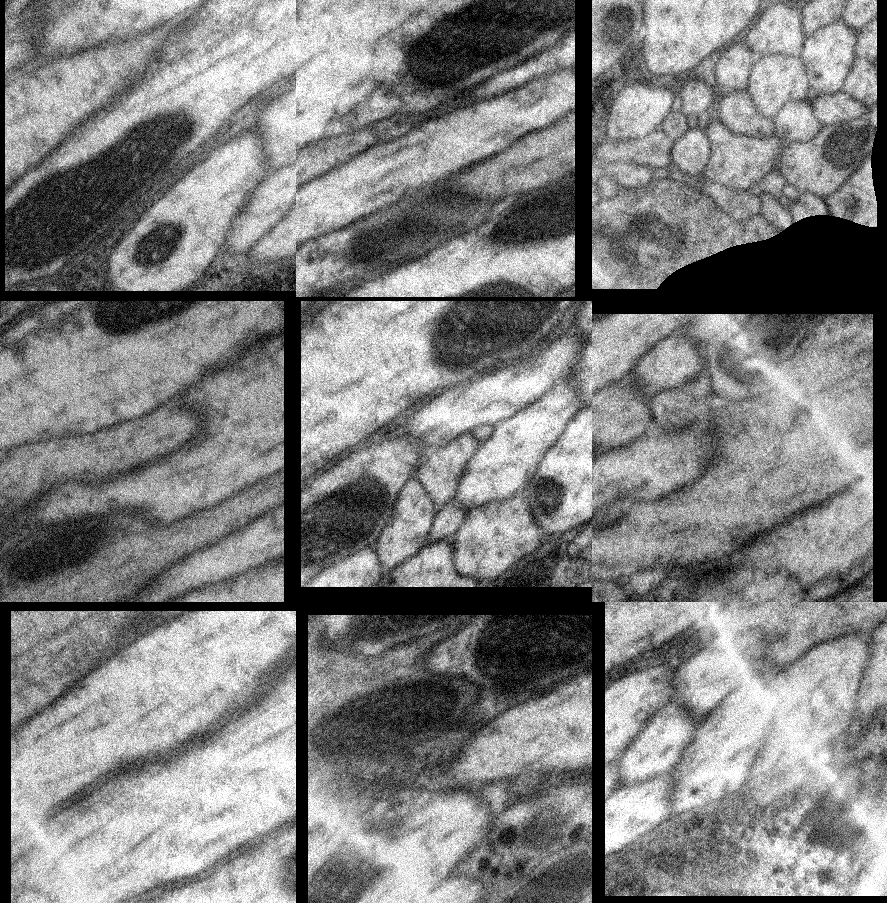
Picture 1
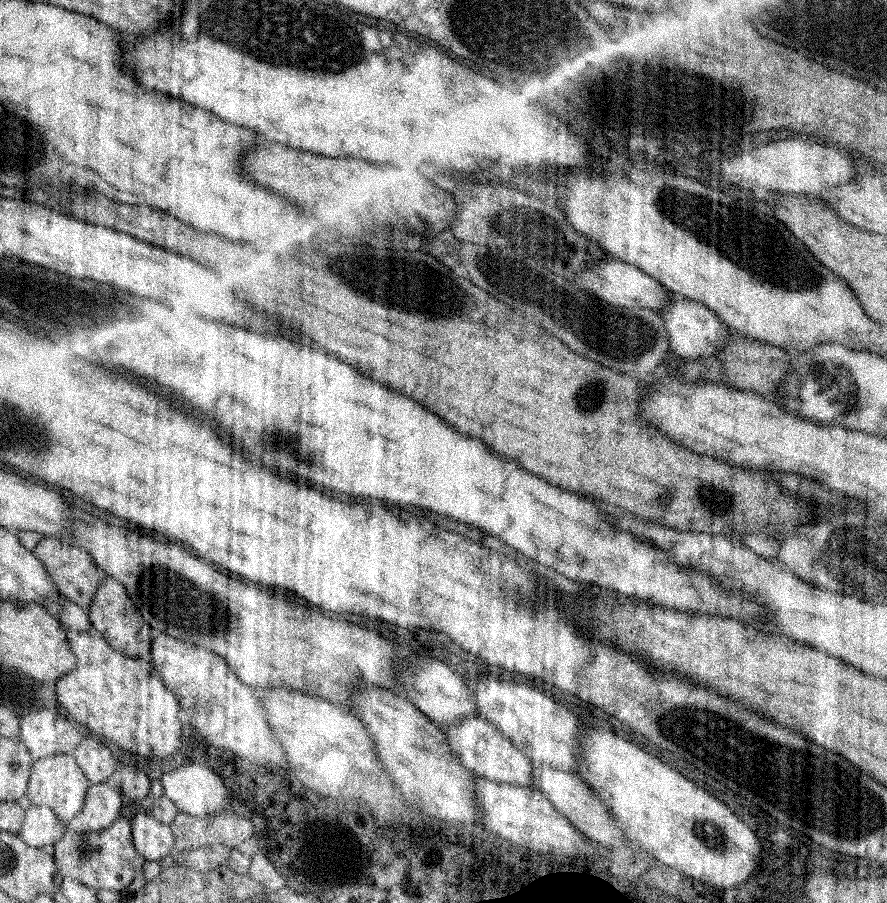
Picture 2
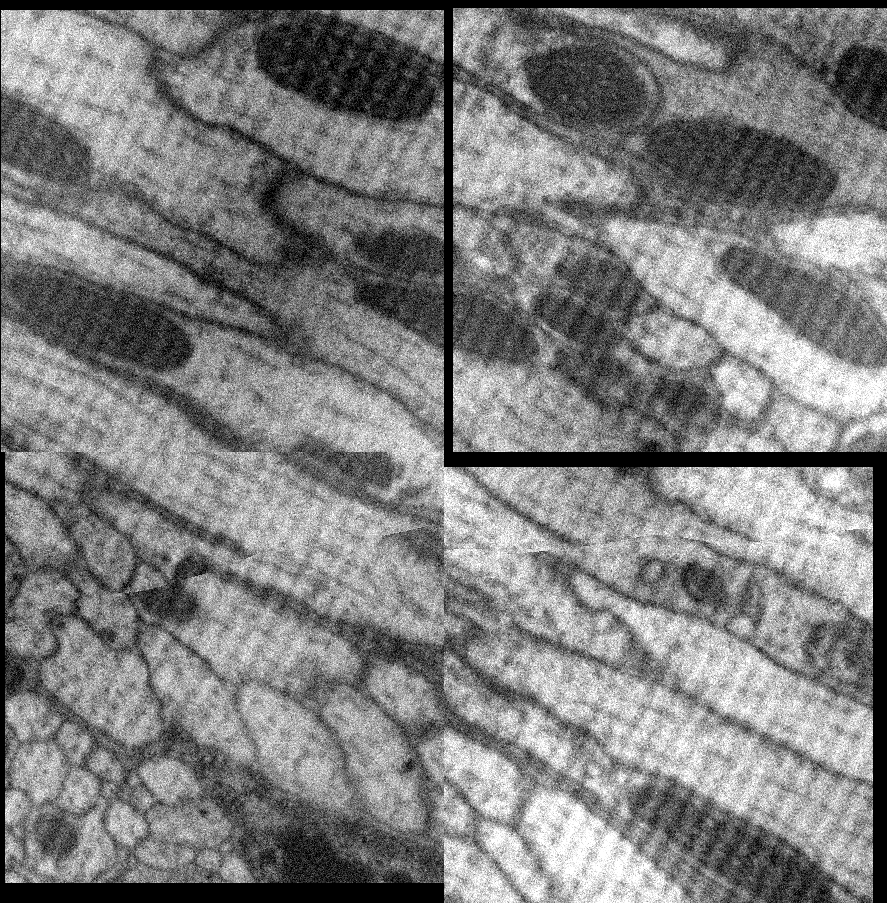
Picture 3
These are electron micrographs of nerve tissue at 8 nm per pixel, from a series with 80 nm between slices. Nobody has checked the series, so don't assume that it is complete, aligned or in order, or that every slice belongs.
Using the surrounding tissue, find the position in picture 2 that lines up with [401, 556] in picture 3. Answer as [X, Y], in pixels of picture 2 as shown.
[400, 537]

